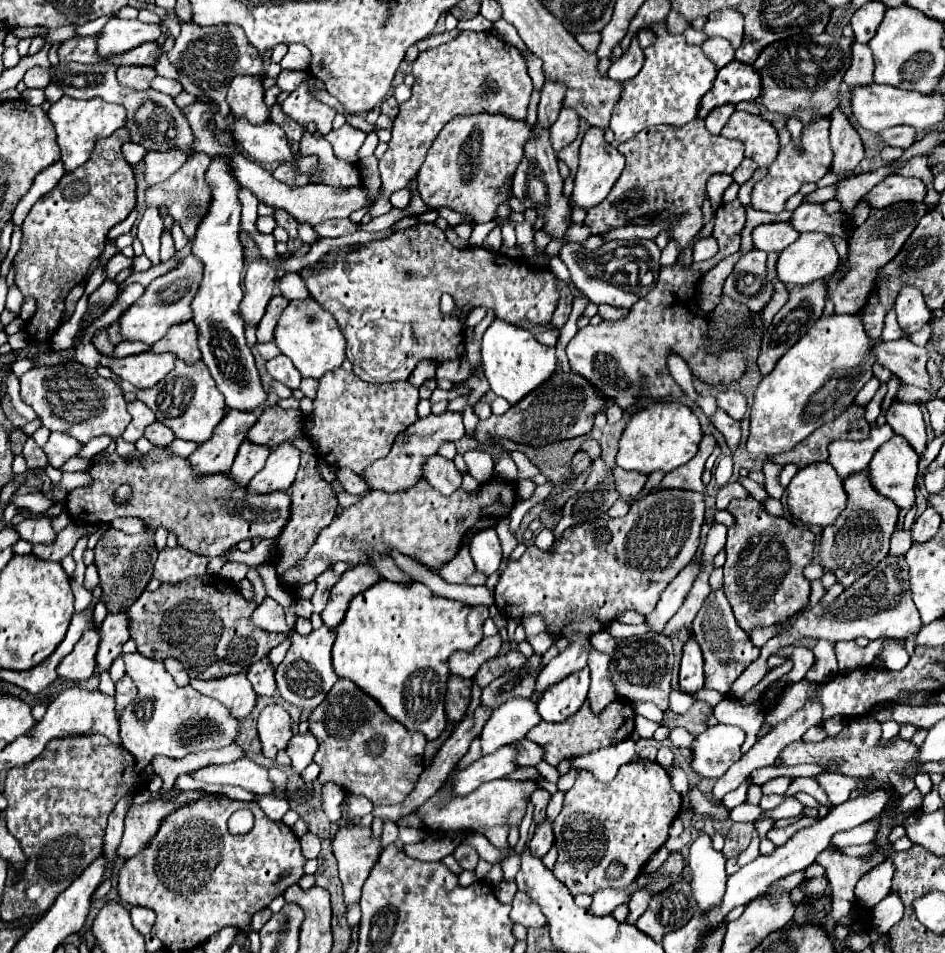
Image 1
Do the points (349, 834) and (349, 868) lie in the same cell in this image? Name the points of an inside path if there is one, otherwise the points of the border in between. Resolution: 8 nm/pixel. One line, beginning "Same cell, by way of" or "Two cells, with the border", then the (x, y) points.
Same cell, by way of (349, 851)

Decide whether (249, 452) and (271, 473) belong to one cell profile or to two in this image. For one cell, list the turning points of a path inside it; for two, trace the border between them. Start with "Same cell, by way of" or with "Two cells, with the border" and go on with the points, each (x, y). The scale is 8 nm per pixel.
Two cells, with the border (245, 485), (254, 476), (256, 476), (256, 474), (260, 472), (260, 470), (265, 466), (269, 453)

